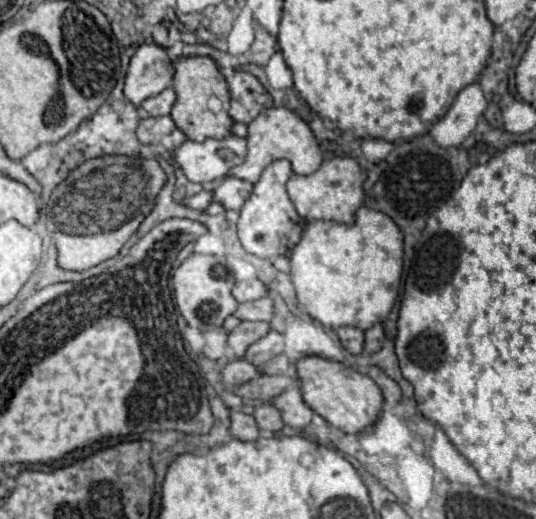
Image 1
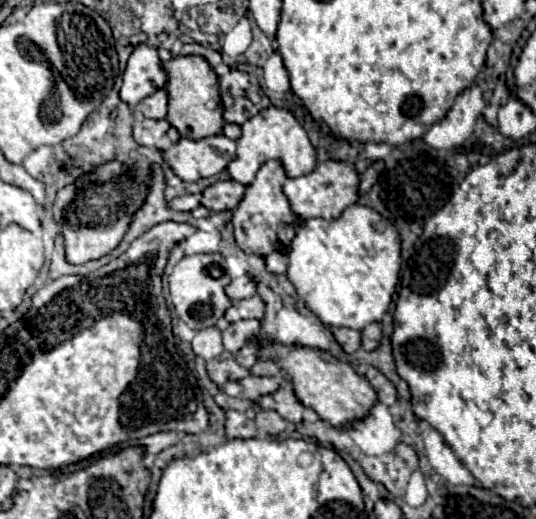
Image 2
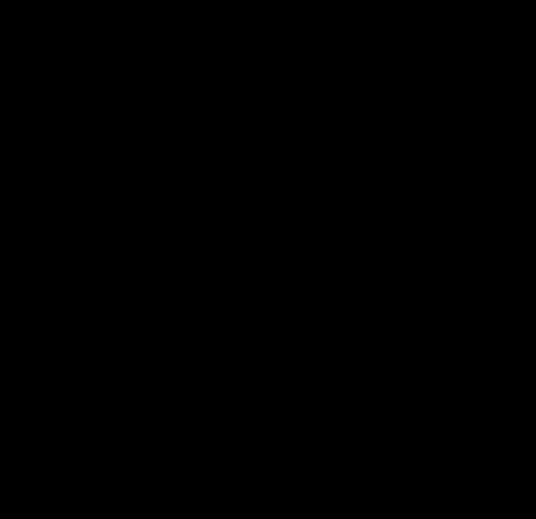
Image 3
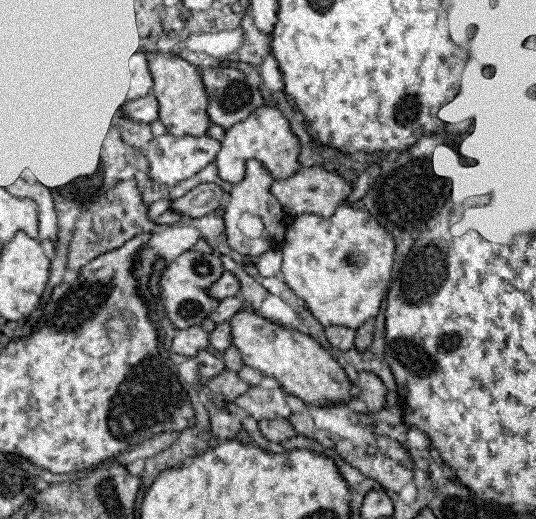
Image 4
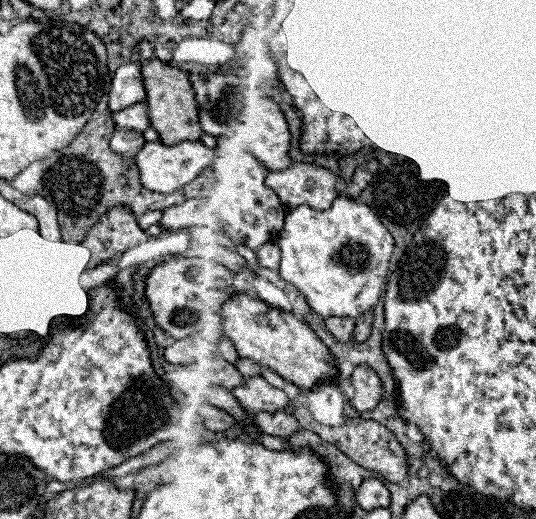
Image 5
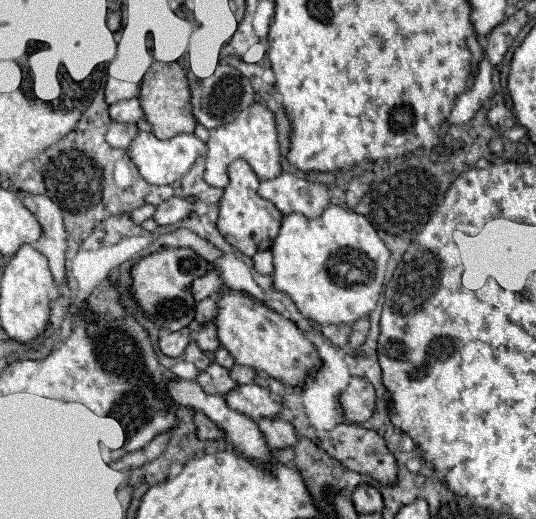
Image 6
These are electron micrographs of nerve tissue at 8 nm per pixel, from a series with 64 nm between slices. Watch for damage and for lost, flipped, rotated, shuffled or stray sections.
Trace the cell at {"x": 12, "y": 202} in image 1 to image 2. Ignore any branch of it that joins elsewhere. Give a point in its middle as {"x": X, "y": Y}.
{"x": 7, "y": 204}

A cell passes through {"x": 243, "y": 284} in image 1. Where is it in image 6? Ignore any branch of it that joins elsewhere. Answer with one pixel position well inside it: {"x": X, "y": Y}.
{"x": 212, "y": 286}

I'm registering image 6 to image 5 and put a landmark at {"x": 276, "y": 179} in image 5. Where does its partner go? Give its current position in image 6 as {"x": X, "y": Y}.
{"x": 275, "y": 187}

